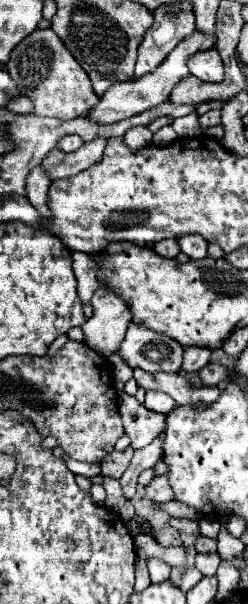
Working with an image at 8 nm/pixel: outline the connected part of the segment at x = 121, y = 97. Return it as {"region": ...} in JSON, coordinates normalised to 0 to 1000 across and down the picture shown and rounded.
{"region":[[[798,50],[758,60],[742,70],[726,70],[726,76],[710,76],[677,96],[605,123],[556,129],[556,132],[516,132],[516,136],[476,136],[468,142],[444,142],[419,159],[403,162],[403,169],[379,175],[371,192],[387,202],[403,205],[444,205],[444,202],[476,202],[476,199],[500,199],[500,195],[524,195],[524,192],[548,192],[548,189],[573,189],[605,179],[629,179],[645,175],[653,169],[677,169],[694,149],[750,129],[766,126],[766,113],[758,113],[758,99],[798,89],[798,86],[823,86],[839,79],[863,79],[863,70],[871,63],[823,63],[823,56],[806,56]]]}

